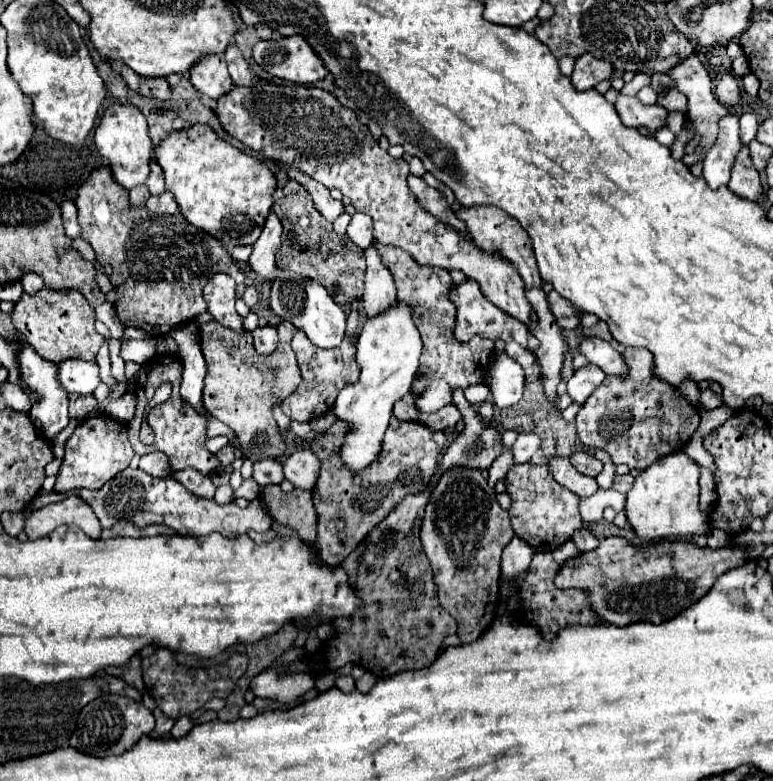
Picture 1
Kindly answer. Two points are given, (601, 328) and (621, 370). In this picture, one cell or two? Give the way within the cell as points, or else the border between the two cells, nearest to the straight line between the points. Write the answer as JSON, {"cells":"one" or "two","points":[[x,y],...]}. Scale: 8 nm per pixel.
{"cells":"two","points":[[583,336],[596,336],[600,339],[608,341],[608,343],[616,345]]}

